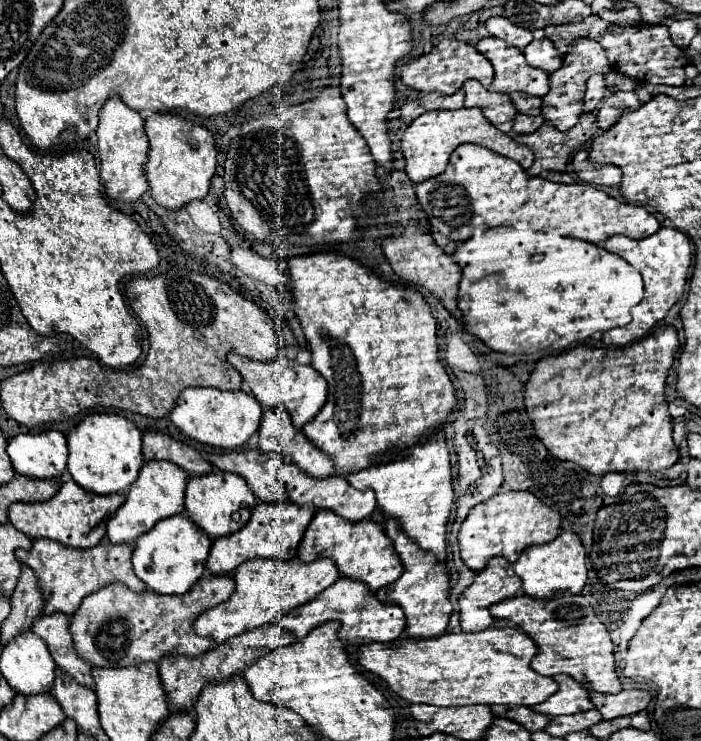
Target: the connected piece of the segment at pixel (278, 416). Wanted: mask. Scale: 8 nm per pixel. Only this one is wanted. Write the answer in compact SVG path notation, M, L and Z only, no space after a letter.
M285 406L269 408L263 414L263 420L259 426L259 448L261 448L261 452L279 452L283 456L289 456L303 472L307 472L315 478L327 478L327 476L335 474L333 458L329 458L329 454L321 454L321 450L313 442L309 442L301 430L297 430L293 426L289 410Z

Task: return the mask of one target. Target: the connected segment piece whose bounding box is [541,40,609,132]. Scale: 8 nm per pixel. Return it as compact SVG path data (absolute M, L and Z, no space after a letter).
M575 40L571 46L571 52L563 60L563 66L555 74L549 76L551 90L543 98L543 108L541 108L543 118L549 120L561 132L567 132L569 128L573 128L577 124L579 116L583 114L581 102L583 102L583 96L587 90L585 84L593 74L599 74L599 72L609 72L609 60L605 58L605 50L593 40Z

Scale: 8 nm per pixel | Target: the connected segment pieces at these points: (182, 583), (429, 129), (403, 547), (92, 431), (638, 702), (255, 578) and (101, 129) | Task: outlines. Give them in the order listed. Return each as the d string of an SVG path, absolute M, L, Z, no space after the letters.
M177 514L173 518L169 516L157 522L147 534L143 534L137 540L133 552L135 574L153 592L183 594L187 592L187 588L191 588L191 584L195 584L195 580L203 576L209 548L211 548L211 538L199 526L195 526L195 522L189 516L185 514Z
M459 108L455 112L433 110L433 112L425 112L417 120L413 120L401 138L401 150L403 150L403 158L405 158L407 176L411 178L413 184L419 184L419 182L425 182L433 176L443 174L443 170L447 166L447 158L451 156L451 152L465 142L485 146L485 148L489 148L489 150L493 150L505 158L519 162L523 168L529 168L533 164L533 152L525 144L517 144L511 136L497 130L483 116L483 112L479 108Z
M389 518L385 522L385 532L387 536L393 540L395 550L399 552L401 560L403 560L403 574L383 586L377 592L377 598L381 602L393 602L399 604L405 610L407 616L407 630L411 638L435 638L441 636L449 624L449 616L453 614L453 606L449 602L449 578L451 572L447 568L445 562L437 560L435 554L423 550L421 546L417 546L415 542L411 542L411 538L407 538L407 534L403 534L399 522L395 518Z
M87 414L69 434L69 460L67 470L71 478L89 492L95 494L117 494L127 492L137 480L139 468L143 466L141 454L141 430L119 414Z
M621 690L619 694L599 694L591 692L591 702L601 712L603 720L613 720L617 716L637 714L647 708L651 694L647 690Z
M253 558L253 560L243 562L235 570L233 578L235 578L233 596L221 602L219 606L205 610L193 626L199 636L211 636L217 644L223 644L241 632L273 622L277 620L277 616L287 616L293 608L313 600L317 594L321 594L325 588L337 582L341 574L335 562L331 562L331 558L319 558L311 564L305 564L297 558L293 560Z
M111 96L105 102L103 110L99 112L97 138L99 138L97 148L99 148L99 158L101 158L101 180L105 184L105 192L115 200L135 202L149 188L147 178L145 178L149 142L147 142L143 118L139 116L139 112L123 104L119 96Z

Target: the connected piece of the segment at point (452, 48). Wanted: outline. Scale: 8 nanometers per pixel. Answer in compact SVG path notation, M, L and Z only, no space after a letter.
M443 40L437 48L437 52L429 52L421 58L415 58L413 62L403 66L401 80L407 88L413 88L417 92L433 92L439 90L443 94L455 94L465 80L475 78L479 80L485 88L493 82L493 66L491 62L479 54L471 44L461 42L461 40Z

